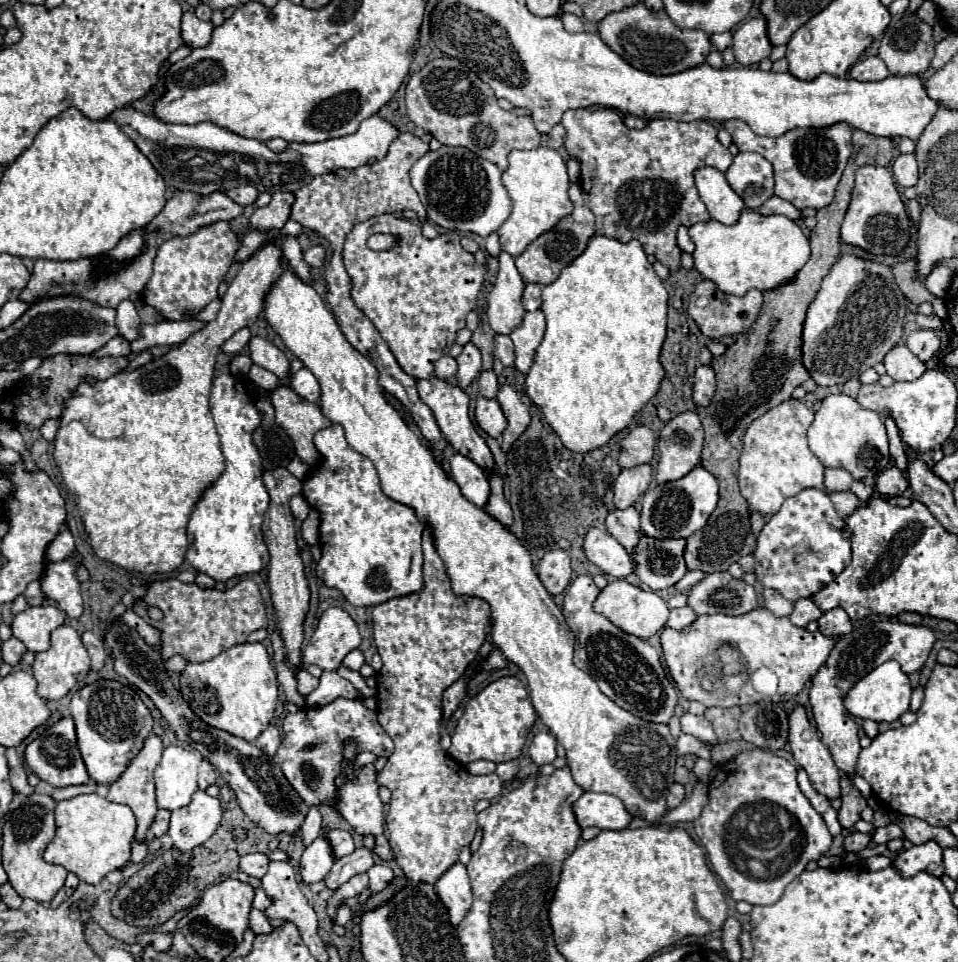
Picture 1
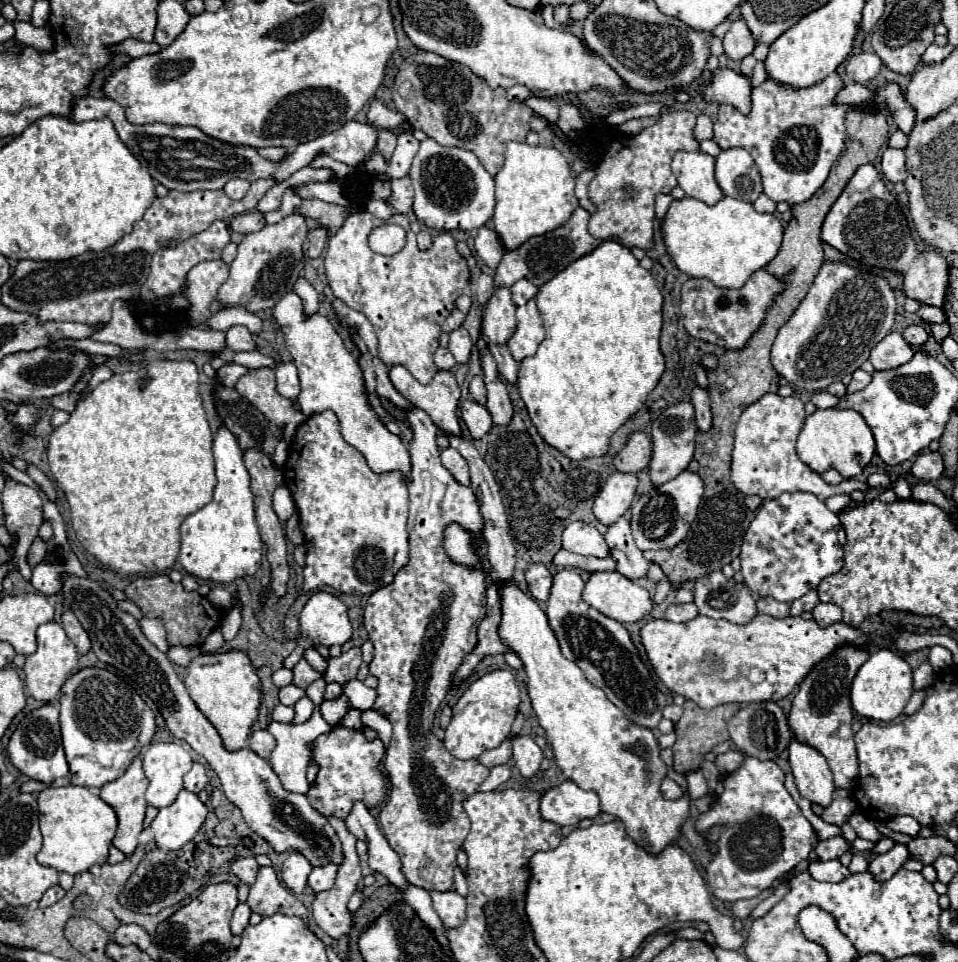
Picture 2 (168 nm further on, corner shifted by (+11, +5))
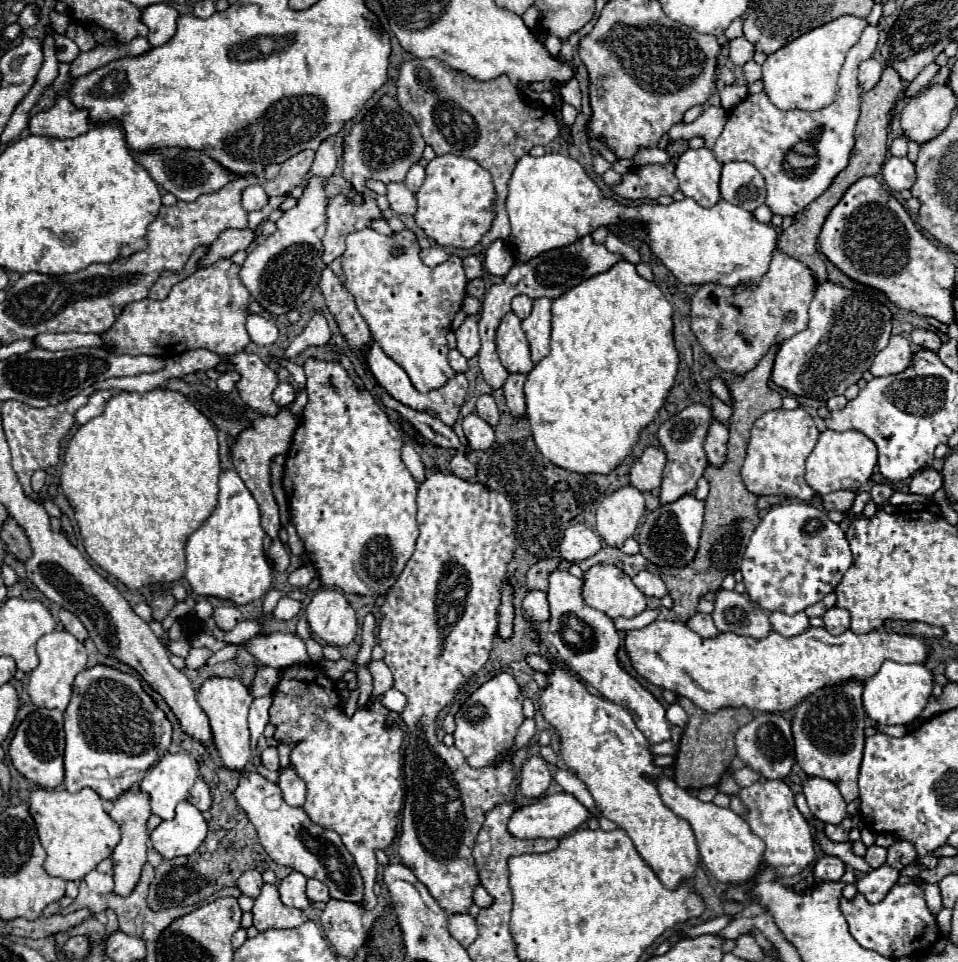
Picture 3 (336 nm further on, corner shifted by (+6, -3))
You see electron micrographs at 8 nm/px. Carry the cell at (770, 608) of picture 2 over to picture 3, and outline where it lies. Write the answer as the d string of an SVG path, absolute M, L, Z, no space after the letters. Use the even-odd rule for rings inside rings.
M772 613L770 615L770 623L774 627L776 633L784 635L784 637L794 637L804 633L806 629L810 629L808 617L806 613L796 613L796 615L784 615L784 613Z

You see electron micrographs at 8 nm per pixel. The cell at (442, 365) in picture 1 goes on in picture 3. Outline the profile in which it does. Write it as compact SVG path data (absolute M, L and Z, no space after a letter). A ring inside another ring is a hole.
M452 349L452 351L450 351L448 361L450 361L450 365L452 365L452 369L454 369L456 373L464 373L464 371L468 369L468 361L466 361L466 357L464 357L458 349Z

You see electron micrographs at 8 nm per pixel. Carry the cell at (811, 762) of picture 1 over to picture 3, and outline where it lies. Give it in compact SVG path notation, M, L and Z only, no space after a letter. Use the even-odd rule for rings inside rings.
M808 777L804 783L804 797L816 819L822 823L840 825L846 817L846 803L832 781Z

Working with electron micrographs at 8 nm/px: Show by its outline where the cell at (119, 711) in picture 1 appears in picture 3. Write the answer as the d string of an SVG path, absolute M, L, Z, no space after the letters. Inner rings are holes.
M94 665L76 675L74 691L70 705L64 711L64 785L70 793L76 793L84 787L94 789L102 799L116 801L124 791L140 783L144 773L160 761L170 745L172 725L166 719L164 711L154 703L154 699L144 691L142 681L130 673L122 673L116 667Z

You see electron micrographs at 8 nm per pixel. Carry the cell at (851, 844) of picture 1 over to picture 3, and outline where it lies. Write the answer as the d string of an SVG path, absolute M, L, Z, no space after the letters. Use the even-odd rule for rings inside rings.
M832 855L820 857L814 867L816 881L838 881L842 875L844 875L844 863Z

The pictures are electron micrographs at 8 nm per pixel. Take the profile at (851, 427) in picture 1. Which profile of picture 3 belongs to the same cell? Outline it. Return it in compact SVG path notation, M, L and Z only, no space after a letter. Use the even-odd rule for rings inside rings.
M826 429L824 433L820 433L814 451L806 459L806 483L820 497L832 491L840 491L840 489L856 491L858 487L868 483L868 479L874 473L876 461L878 461L876 445L864 433L856 433L856 431L836 433L836 431Z

